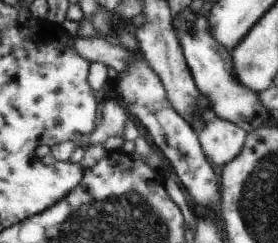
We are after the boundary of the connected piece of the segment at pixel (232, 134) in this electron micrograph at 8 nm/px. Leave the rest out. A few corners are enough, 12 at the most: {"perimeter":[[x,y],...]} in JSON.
{"perimeter":[[208,114],[199,139],[214,166],[244,150],[248,131]]}

